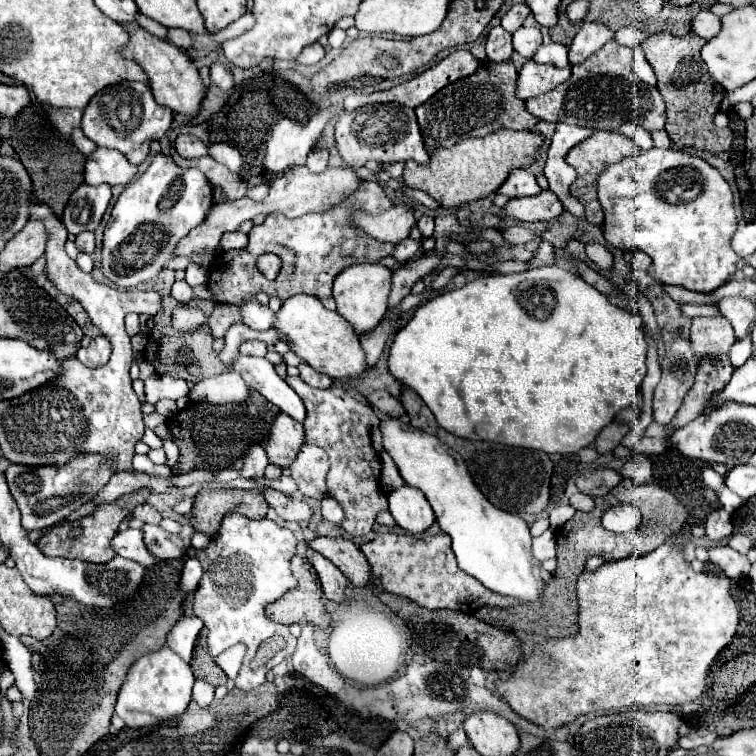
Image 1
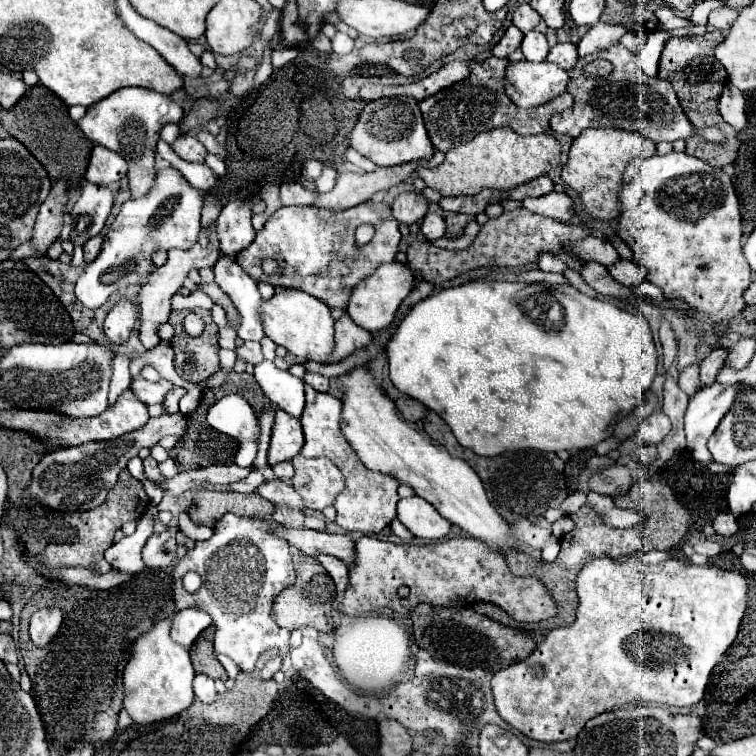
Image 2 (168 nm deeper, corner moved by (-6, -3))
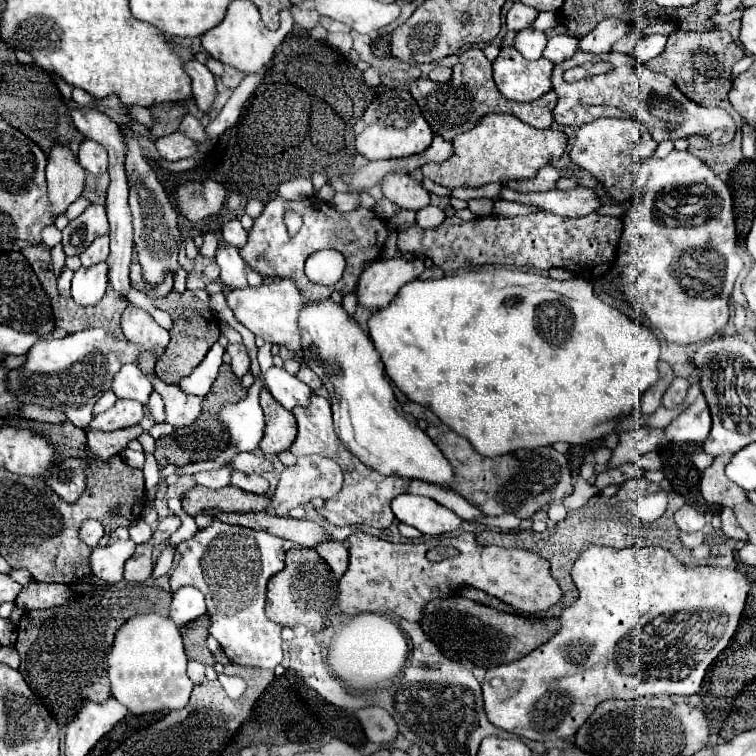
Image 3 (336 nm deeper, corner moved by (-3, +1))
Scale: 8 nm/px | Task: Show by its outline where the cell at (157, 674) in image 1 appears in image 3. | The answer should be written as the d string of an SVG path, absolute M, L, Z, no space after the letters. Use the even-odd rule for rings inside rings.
M157 613L131 617L115 635L109 657L109 683L113 697L133 715L183 709L193 691L187 673L187 657L179 629L169 617Z

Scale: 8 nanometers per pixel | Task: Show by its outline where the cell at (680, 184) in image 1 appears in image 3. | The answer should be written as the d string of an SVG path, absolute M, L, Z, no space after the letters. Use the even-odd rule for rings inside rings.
M671 151L663 159L649 157L637 165L637 175L641 185L631 207L621 217L623 235L615 259L619 279L603 279L603 287L609 295L628 303L636 313L647 315L667 341L679 345L709 341L729 323L731 291L743 269L743 259L737 255L737 231L729 185L689 151Z

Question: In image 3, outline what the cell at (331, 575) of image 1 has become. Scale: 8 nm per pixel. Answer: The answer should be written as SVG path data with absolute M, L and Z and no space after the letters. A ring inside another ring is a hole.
M325 541L325 543L317 545L315 551L327 561L327 565L333 569L335 577L341 579L343 573L347 571L347 565L349 565L349 553L347 553L345 543L341 543L341 541Z

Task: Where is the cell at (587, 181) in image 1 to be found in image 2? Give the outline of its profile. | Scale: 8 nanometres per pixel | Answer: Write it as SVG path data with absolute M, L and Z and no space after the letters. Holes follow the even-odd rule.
M586 129L574 139L568 163L562 167L562 181L570 185L582 199L584 209L590 217L610 221L618 219L622 205L618 201L618 193L622 187L622 173L632 159L650 157L656 153L656 145L634 131L618 131L618 129Z

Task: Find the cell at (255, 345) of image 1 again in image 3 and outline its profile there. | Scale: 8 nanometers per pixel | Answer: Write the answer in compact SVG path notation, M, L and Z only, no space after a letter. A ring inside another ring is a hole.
M243 343L239 345L227 345L227 353L233 357L231 367L237 377L243 377L249 371L249 351Z

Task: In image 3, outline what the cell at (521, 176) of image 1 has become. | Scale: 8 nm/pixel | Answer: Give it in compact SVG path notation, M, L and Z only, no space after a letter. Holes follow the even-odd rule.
M547 165L547 167L541 167L533 179L519 181L517 191L521 191L521 193L549 191L549 189L555 189L555 181L557 179L559 179L559 171L555 167L551 167L551 165Z

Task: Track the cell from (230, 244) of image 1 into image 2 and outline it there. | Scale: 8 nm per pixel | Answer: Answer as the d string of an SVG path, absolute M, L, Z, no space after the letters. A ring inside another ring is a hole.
M232 201L222 209L216 219L216 233L224 255L234 257L252 243L256 231L250 223L250 215L252 211L244 201Z

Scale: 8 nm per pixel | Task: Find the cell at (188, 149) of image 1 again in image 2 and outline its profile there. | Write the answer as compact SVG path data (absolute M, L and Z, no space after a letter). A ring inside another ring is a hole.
M180 135L174 143L172 143L174 153L184 159L184 161L194 161L194 163L204 163L206 157L206 147L194 137L194 135Z

